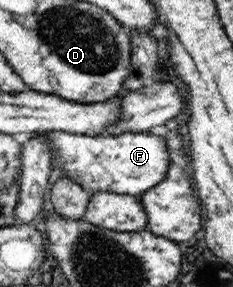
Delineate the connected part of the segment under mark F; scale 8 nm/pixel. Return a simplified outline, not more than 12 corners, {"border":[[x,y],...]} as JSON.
{"border":[[53,132],[85,189],[143,195],[173,167],[165,136]]}

